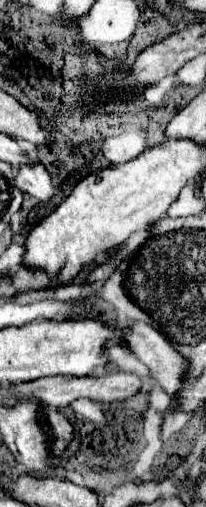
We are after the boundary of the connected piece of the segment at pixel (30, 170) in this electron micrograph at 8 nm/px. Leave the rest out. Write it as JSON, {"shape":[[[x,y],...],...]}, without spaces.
{"shape":[[[43,165],[37,167],[23,167],[17,175],[17,187],[33,197],[37,197],[41,203],[47,203],[55,191],[51,183],[51,175]]]}

